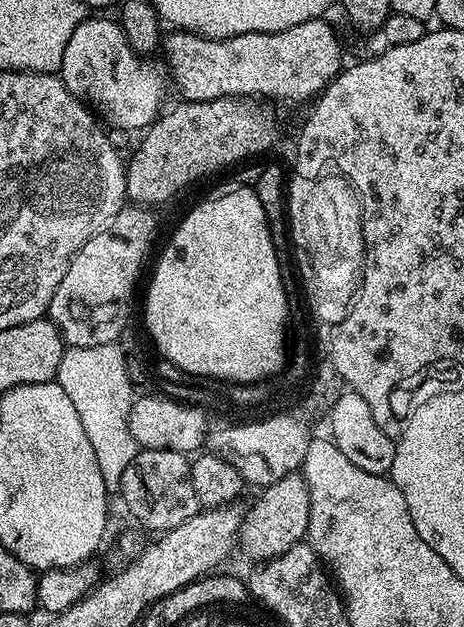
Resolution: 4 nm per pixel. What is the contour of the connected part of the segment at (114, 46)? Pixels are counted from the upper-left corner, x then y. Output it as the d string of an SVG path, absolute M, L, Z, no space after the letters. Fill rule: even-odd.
M88 17L70 35L58 75L66 89L92 109L111 130L139 132L151 125L162 111L160 105L164 97L165 74L159 64L156 66L150 61L152 60L142 58L130 47L119 22Z

